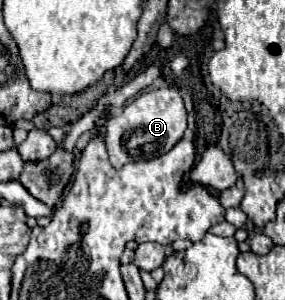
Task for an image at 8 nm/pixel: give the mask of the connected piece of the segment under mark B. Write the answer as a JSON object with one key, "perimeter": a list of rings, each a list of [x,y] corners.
{"perimeter":[[[161,88],[143,92],[131,104],[127,104],[119,114],[111,116],[107,122],[107,150],[113,168],[121,168],[127,162],[153,160],[167,154],[185,134],[187,112],[183,98],[177,88]]]}

